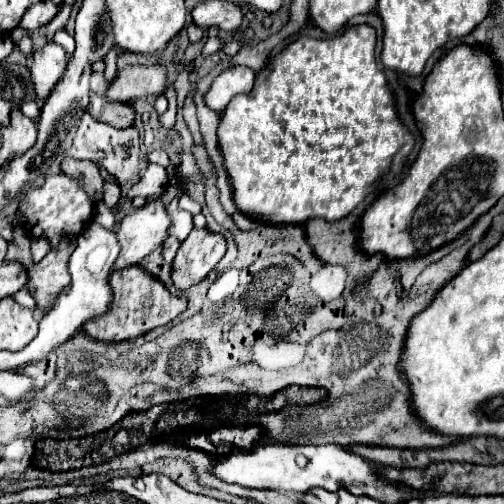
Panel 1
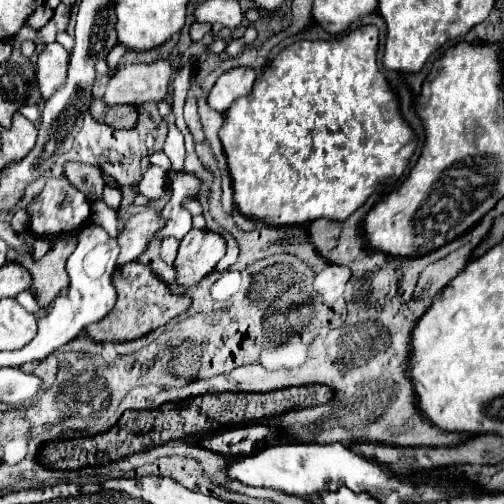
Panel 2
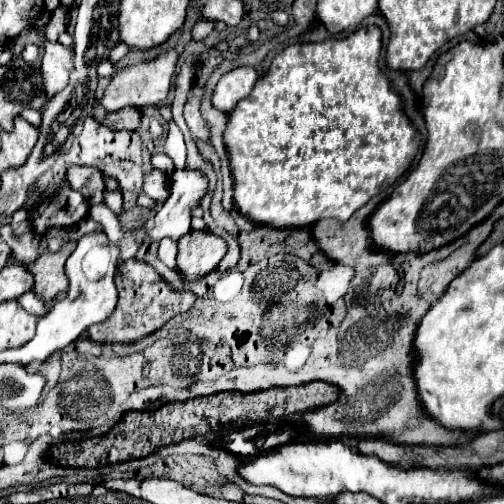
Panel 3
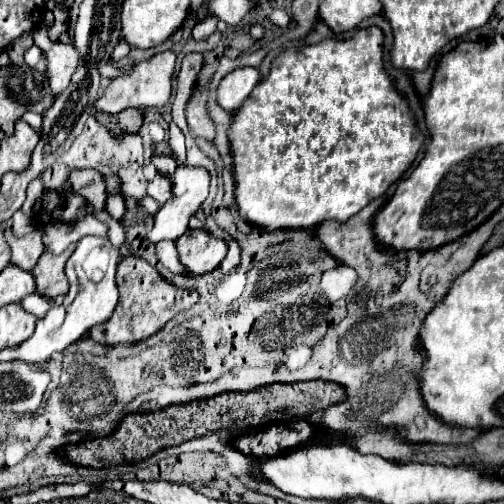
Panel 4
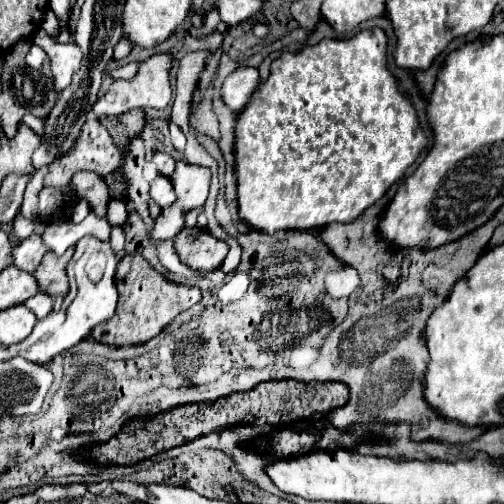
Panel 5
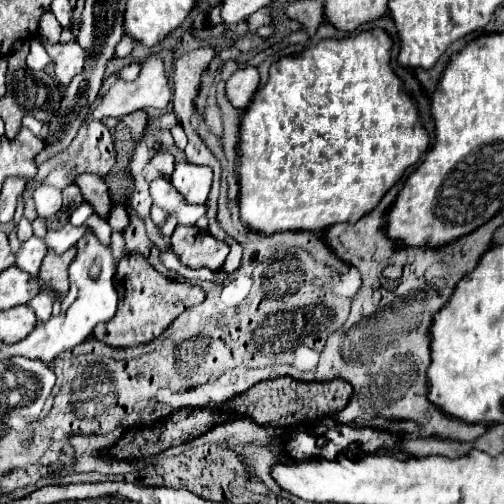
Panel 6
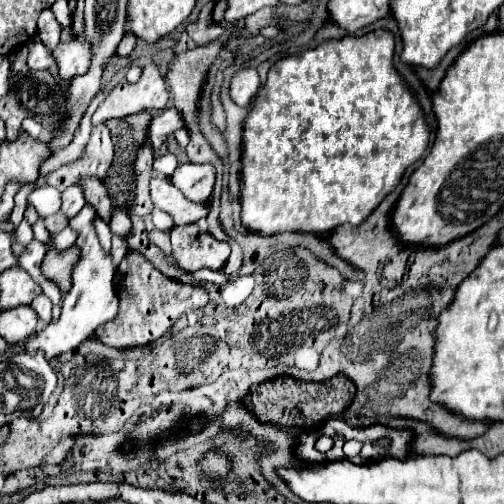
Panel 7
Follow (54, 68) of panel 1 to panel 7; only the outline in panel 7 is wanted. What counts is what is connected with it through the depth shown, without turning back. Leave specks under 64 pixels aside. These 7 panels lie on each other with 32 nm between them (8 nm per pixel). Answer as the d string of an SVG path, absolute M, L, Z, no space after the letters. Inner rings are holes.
M72 40L70 44L58 44L54 50L50 50L50 54L54 56L60 80L64 82L70 82L80 72L86 72L88 56L92 56L92 52L88 52L88 44L80 44L80 40Z

